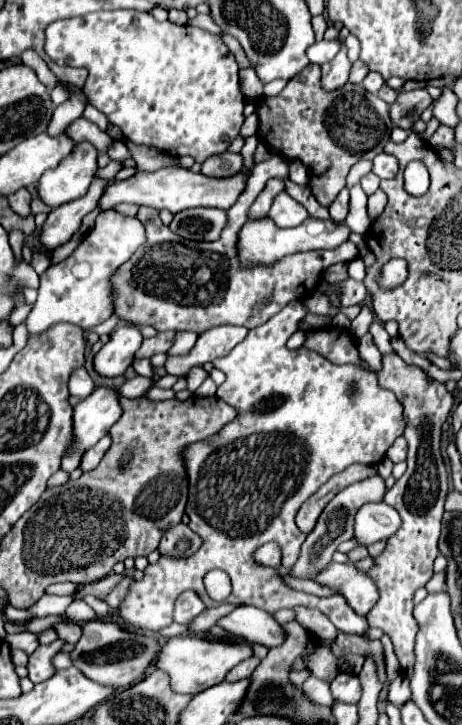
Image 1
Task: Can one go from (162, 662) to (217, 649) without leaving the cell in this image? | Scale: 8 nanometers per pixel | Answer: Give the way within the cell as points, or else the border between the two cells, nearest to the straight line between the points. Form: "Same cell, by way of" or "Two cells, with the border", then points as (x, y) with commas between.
Same cell, by way of (190, 656), (213, 653)

